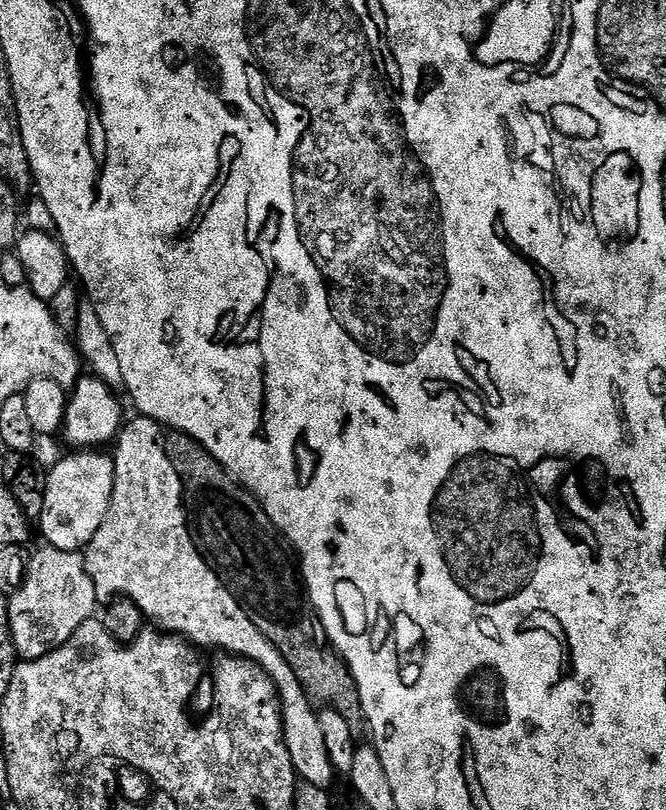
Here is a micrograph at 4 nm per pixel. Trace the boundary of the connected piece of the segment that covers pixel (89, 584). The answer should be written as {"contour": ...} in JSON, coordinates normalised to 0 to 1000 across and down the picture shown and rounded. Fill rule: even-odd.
{"contour":[[[71,674],[62,678],[62,681],[47,683],[39,719],[15,737],[12,746],[18,791],[24,798],[24,809],[32,816],[56,815],[75,807],[83,800],[92,800],[114,781],[117,773],[146,759],[144,725],[132,707],[131,698],[126,696],[125,685],[120,681],[101,681]]]}

